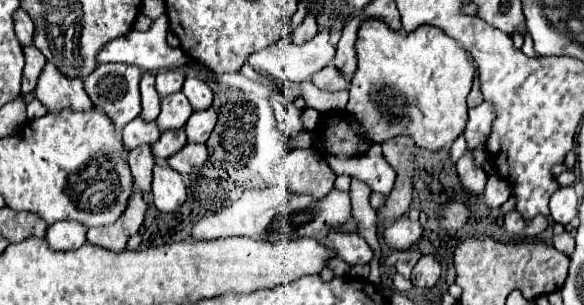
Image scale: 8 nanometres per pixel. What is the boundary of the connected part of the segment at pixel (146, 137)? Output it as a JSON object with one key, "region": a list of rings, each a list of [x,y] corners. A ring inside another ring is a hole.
{"region":[[[141,116],[131,120],[123,128],[123,142],[129,150],[141,146],[141,144],[155,144],[161,136],[161,130],[155,122],[145,122]]]}

